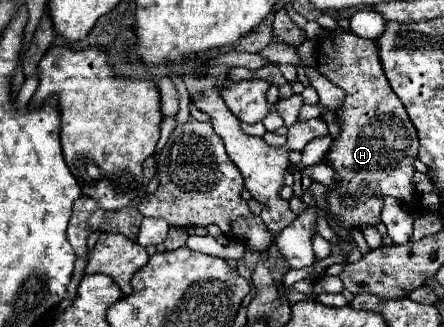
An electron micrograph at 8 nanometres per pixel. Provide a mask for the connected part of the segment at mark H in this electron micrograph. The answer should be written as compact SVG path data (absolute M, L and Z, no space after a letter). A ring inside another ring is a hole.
M336 29L336 31L326 33L324 41L318 43L316 53L320 53L318 55L318 71L330 83L334 83L336 87L340 87L346 93L342 107L336 111L338 121L340 121L340 135L332 139L332 147L326 153L328 165L338 175L334 189L330 189L328 197L326 197L326 201L328 201L326 217L336 219L338 225L342 229L346 229L346 235L352 237L354 229L364 231L368 225L376 227L380 223L384 197L394 197L398 201L404 201L406 205L414 205L416 189L414 189L412 177L416 173L414 161L418 159L420 141L418 141L416 127L412 125L402 101L392 91L392 87L390 87L390 83L382 71L378 49L376 49L376 43L372 39L364 39L364 37L358 37L354 33Z

